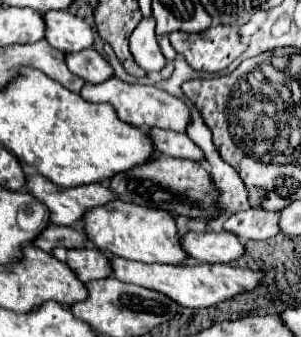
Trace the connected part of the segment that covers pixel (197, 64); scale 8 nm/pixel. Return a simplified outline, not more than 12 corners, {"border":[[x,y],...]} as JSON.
{"border":[[237,27],[175,31],[171,45],[195,71],[229,67],[247,45]]}

